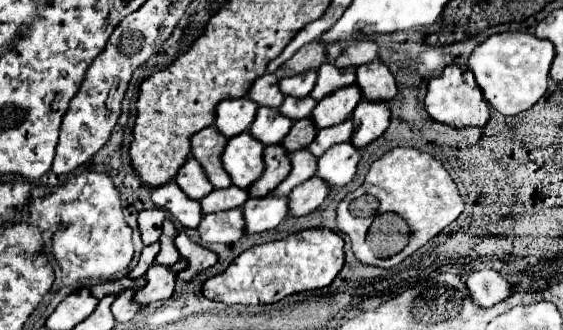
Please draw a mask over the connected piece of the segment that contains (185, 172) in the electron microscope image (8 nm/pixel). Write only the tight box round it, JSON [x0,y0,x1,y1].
[175,155,213,201]

